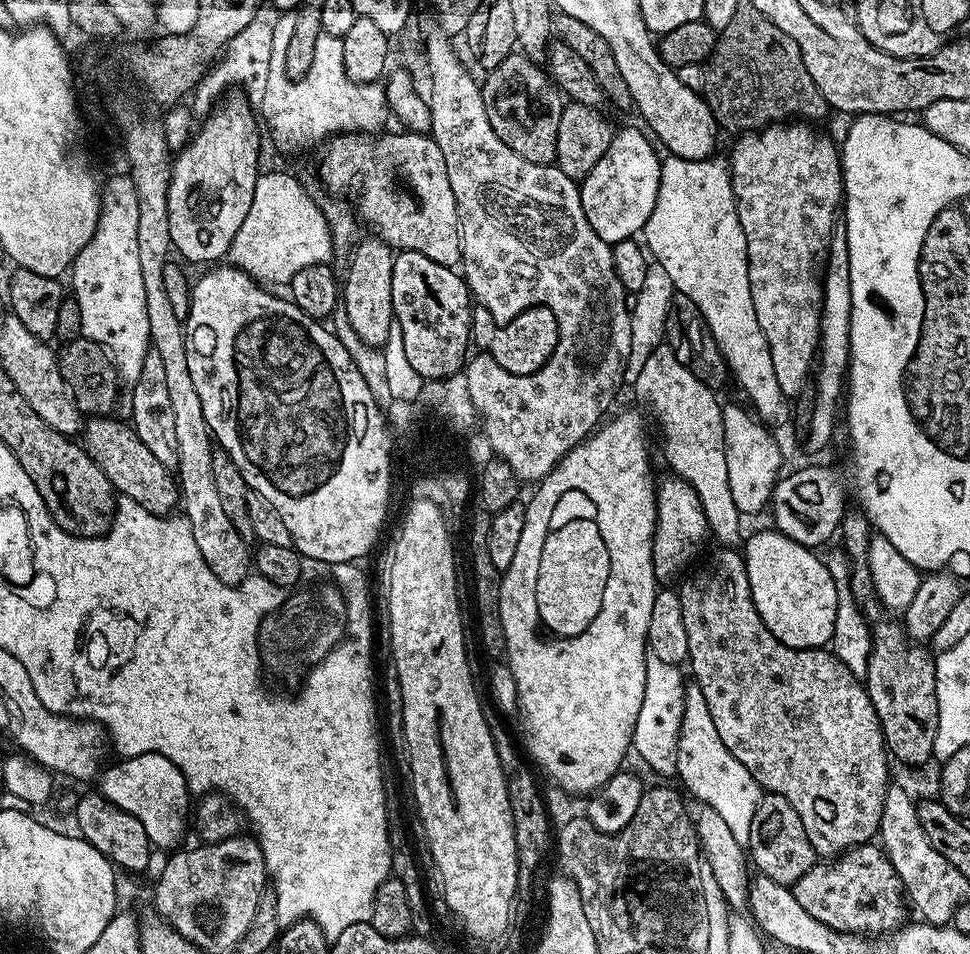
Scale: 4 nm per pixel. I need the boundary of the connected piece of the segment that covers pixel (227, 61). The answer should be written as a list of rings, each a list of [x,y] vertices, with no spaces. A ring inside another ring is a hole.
[[[257,18],[241,33],[236,34],[221,53],[216,64],[196,83],[190,96],[190,101],[192,100],[190,114],[196,122],[203,121],[205,117],[211,115],[217,100],[233,86],[237,86],[244,93],[245,98],[254,108],[259,108],[262,104],[270,71],[273,28],[271,23],[261,22],[262,20]]]

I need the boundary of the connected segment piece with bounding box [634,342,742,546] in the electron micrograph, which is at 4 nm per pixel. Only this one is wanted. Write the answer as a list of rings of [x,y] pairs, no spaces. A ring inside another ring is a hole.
[[[667,342],[656,348],[654,354],[650,354],[650,358],[646,358],[642,371],[636,379],[634,391],[648,403],[648,408],[652,411],[661,434],[664,435],[664,456],[672,467],[669,469],[675,475],[682,477],[698,494],[702,502],[702,510],[706,514],[709,533],[713,537],[717,536],[721,540],[719,541],[721,545],[735,545],[740,536],[742,515],[730,494],[729,475],[726,474],[726,453],[723,449],[723,410],[721,401],[716,401],[717,393],[702,382],[698,382],[698,378],[694,378],[694,374],[690,374],[690,370],[686,370],[686,366],[678,362],[674,350]]]

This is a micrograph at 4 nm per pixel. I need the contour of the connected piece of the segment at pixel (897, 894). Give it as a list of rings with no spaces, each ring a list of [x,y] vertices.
[[[876,842],[851,847],[831,862],[817,862],[813,868],[806,870],[806,874],[802,874],[802,878],[798,878],[796,884],[791,885],[791,890],[794,898],[798,898],[802,910],[806,910],[806,914],[818,918],[818,922],[824,922],[835,932],[856,932],[859,936],[875,938],[895,932],[906,920],[904,917],[906,893],[900,877],[896,875],[894,866],[888,861],[888,855]]]

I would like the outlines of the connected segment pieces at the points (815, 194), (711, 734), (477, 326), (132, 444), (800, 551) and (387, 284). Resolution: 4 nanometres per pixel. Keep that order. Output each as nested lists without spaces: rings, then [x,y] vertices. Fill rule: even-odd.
[[[781,122],[781,123],[779,123],[779,124],[770,124],[770,125],[768,125],[768,127],[766,127],[766,128],[762,128],[762,129],[759,129],[759,130],[757,130],[757,131],[754,131],[754,132],[746,132],[746,133],[743,133],[743,134],[740,134],[740,135],[737,135],[737,136],[736,136],[736,137],[735,137],[735,140],[736,140],[736,145],[734,145],[734,146],[733,146],[733,148],[732,148],[732,160],[731,160],[731,159],[730,159],[730,171],[731,171],[731,173],[732,173],[732,193],[733,193],[733,194],[734,194],[734,198],[735,198],[735,199],[736,199],[736,213],[737,213],[737,214],[738,214],[738,222],[739,222],[739,223],[740,223],[740,225],[741,225],[741,226],[742,226],[742,234],[746,234],[746,246],[747,246],[747,247],[748,247],[748,273],[749,273],[749,274],[750,274],[750,298],[751,298],[751,299],[752,299],[752,301],[753,301],[753,302],[754,302],[754,314],[758,314],[758,326],[762,326],[762,334],[763,334],[763,335],[764,335],[764,336],[765,336],[765,338],[767,338],[767,340],[768,340],[768,345],[769,345],[769,346],[770,346],[770,359],[772,359],[772,360],[773,360],[773,361],[774,361],[774,374],[775,374],[775,375],[777,375],[777,377],[778,377],[778,386],[782,386],[782,394],[783,394],[783,395],[784,395],[784,396],[787,396],[787,397],[789,397],[789,398],[793,398],[793,397],[796,397],[796,396],[797,396],[797,395],[798,395],[798,394],[799,394],[799,392],[800,392],[800,391],[802,391],[802,389],[803,389],[803,387],[804,387],[804,386],[806,386],[806,385],[807,385],[807,384],[809,384],[809,383],[810,383],[810,380],[809,380],[809,376],[808,376],[808,371],[810,371],[810,373],[811,373],[811,372],[812,372],[812,371],[813,371],[813,368],[814,368],[814,361],[815,361],[815,360],[816,360],[816,359],[817,359],[817,356],[818,356],[818,345],[819,345],[819,343],[820,343],[820,316],[821,316],[821,297],[822,297],[822,284],[821,284],[821,281],[820,281],[820,280],[819,280],[819,279],[818,279],[818,274],[817,274],[817,278],[816,278],[816,263],[818,263],[818,262],[819,262],[819,264],[820,264],[820,263],[821,263],[821,260],[822,260],[822,257],[823,257],[823,256],[824,256],[824,255],[825,255],[825,253],[827,253],[827,252],[828,252],[828,251],[829,251],[829,244],[830,244],[830,242],[831,242],[831,236],[832,236],[832,230],[833,230],[833,228],[834,228],[834,227],[835,227],[835,225],[836,225],[836,224],[837,224],[837,223],[838,223],[838,213],[839,213],[839,212],[840,212],[840,211],[841,211],[841,208],[842,208],[842,197],[843,197],[843,195],[844,195],[844,174],[843,174],[843,171],[842,171],[842,152],[841,152],[841,149],[840,149],[840,148],[839,148],[839,147],[837,147],[837,145],[836,145],[836,148],[835,148],[835,146],[834,146],[834,145],[832,145],[832,144],[831,144],[831,142],[830,142],[830,141],[828,141],[828,140],[827,140],[827,138],[826,138],[826,137],[824,137],[824,136],[819,136],[819,134],[818,134],[818,133],[816,133],[816,132],[815,132],[815,130],[814,130],[814,129],[812,129],[812,128],[815,128],[815,127],[813,127],[813,125],[812,125],[812,124],[811,124],[811,123],[808,123],[808,122]]]
[[[688,686],[685,690],[685,710],[682,714],[681,732],[677,744],[677,768],[675,775],[693,792],[695,799],[701,804],[708,804],[718,815],[722,822],[739,838],[747,838],[750,834],[750,822],[754,822],[754,810],[758,810],[762,789],[758,782],[750,776],[750,771],[742,766],[741,762],[722,744],[718,731],[714,728],[714,721],[710,718],[709,707],[702,696],[702,690],[695,686]]]
[[[476,304],[472,308],[470,340],[475,347],[486,350],[501,371],[516,376],[534,375],[547,363],[560,340],[557,319],[548,307],[537,305],[535,310],[523,313],[518,326],[521,328],[498,325],[490,310]]]
[[[111,415],[91,417],[82,428],[82,447],[106,474],[121,497],[138,502],[150,514],[171,516],[180,504],[180,490],[173,473],[147,450],[131,423],[112,420]]]
[[[769,528],[769,530],[760,530],[756,533],[754,533],[746,542],[746,548],[744,547],[743,549],[743,557],[745,558],[745,568],[747,568],[747,576],[748,576],[748,582],[750,584],[750,590],[751,590],[751,596],[753,598],[754,606],[756,606],[756,610],[758,610],[758,614],[760,614],[764,624],[766,624],[766,628],[778,638],[782,642],[782,644],[794,648],[794,649],[810,649],[810,648],[818,648],[818,649],[823,649],[824,647],[827,647],[831,641],[832,641],[832,636],[834,632],[834,622],[836,622],[836,614],[837,614],[837,590],[836,590],[836,584],[834,584],[834,580],[831,576],[831,573],[829,571],[827,563],[821,558],[821,560],[816,556],[818,555],[813,549],[806,548],[802,546],[798,542],[794,542],[793,539],[786,538],[785,535],[781,534],[779,531],[777,531],[775,528]]]
[[[375,234],[361,239],[351,249],[348,273],[342,276],[342,311],[361,342],[376,350],[394,332],[392,315],[392,261],[394,249]]]

